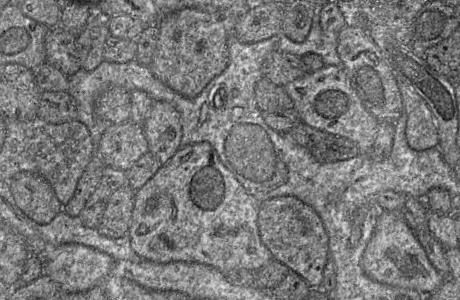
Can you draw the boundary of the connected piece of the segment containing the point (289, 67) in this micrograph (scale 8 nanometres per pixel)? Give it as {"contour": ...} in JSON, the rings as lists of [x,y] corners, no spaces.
{"contour":[[[273,52],[264,65],[264,77],[276,86],[285,86],[307,73],[302,57],[291,53]]]}

